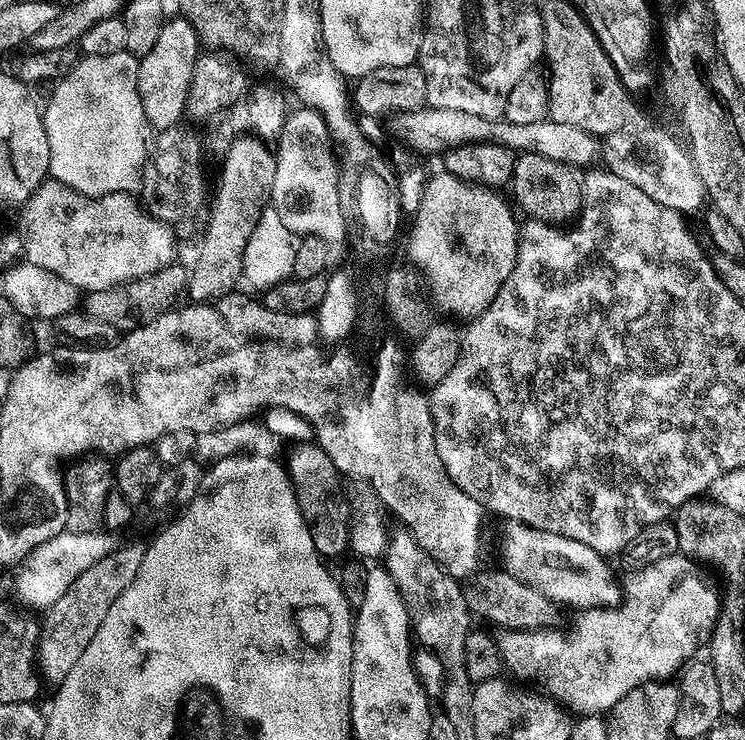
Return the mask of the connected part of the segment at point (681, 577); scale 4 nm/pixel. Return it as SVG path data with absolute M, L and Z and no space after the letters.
M683 554L653 560L635 570L637 572L629 574L628 581L623 581L619 604L612 608L583 609L572 628L565 632L559 632L553 626L501 631L496 636L496 645L500 648L503 667L507 671L509 668L517 681L533 680L537 689L543 690L572 714L607 714L623 696L630 694L630 690L651 680L664 682L675 677L697 655L700 635L711 633L716 625L721 597L717 589L715 592L700 581L693 561Z

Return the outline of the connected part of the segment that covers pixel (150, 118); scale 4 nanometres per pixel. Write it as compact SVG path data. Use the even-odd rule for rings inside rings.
M183 18L169 19L161 26L158 42L150 52L139 59L138 94L142 98L142 114L146 114L149 129L157 133L168 128L177 127L185 117L188 106L188 91L194 74L194 66L198 63L196 48L198 41L196 32L190 22Z

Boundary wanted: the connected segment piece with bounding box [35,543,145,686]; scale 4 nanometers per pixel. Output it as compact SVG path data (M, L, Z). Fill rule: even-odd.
M130 544L126 548L118 546L115 551L106 554L102 562L94 562L86 574L82 574L43 613L44 625L40 628L40 640L35 641L36 645L36 662L38 672L45 681L48 680L52 686L59 686L74 670L74 665L78 663L78 658L82 658L82 653L86 651L86 646L90 646L90 638L98 634L98 626L102 626L102 621L106 618L106 610L114 606L114 598L134 582L135 576L138 575L138 566L142 566L145 545Z

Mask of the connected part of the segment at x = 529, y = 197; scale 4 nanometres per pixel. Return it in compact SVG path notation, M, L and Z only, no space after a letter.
M521 152L516 157L510 189L516 195L525 217L542 224L564 226L567 220L575 221L584 207L584 177L581 169L566 162L554 162L542 154Z

